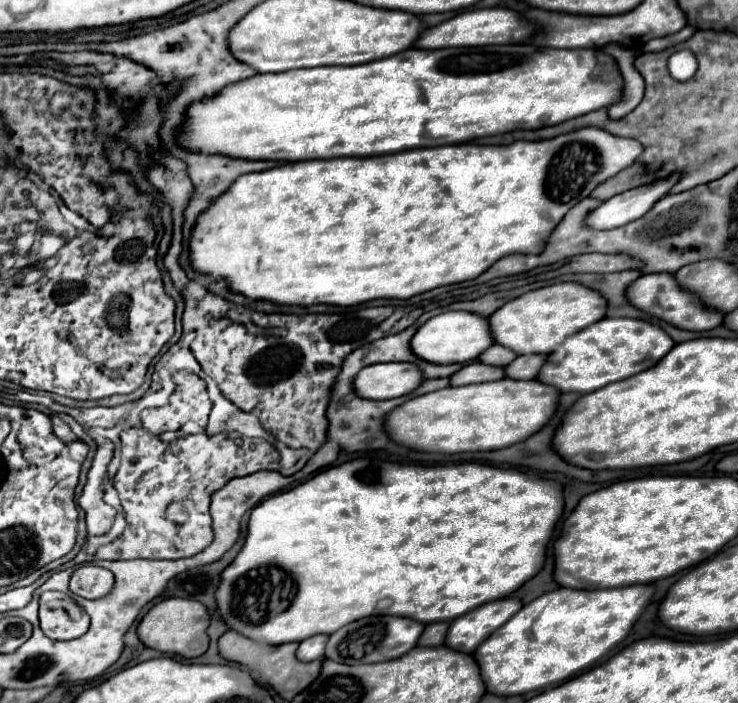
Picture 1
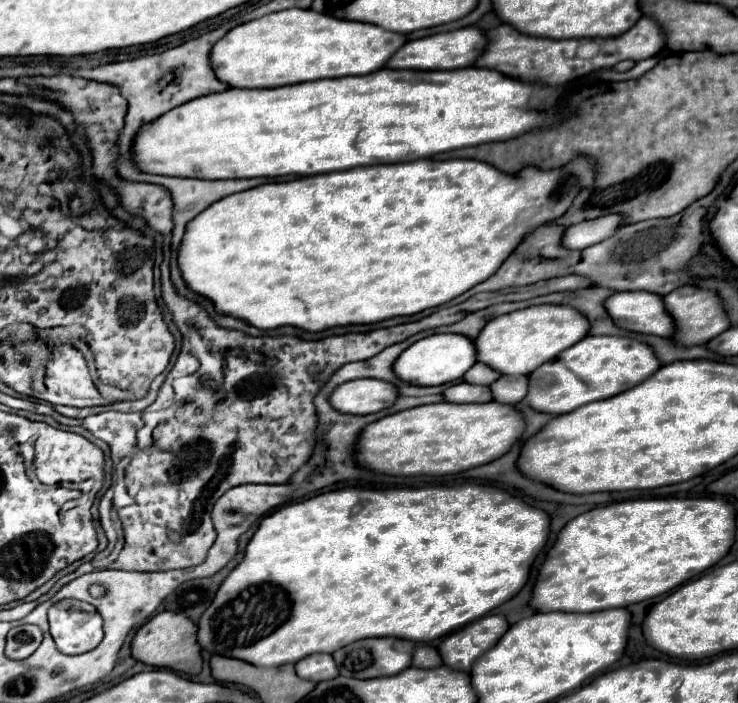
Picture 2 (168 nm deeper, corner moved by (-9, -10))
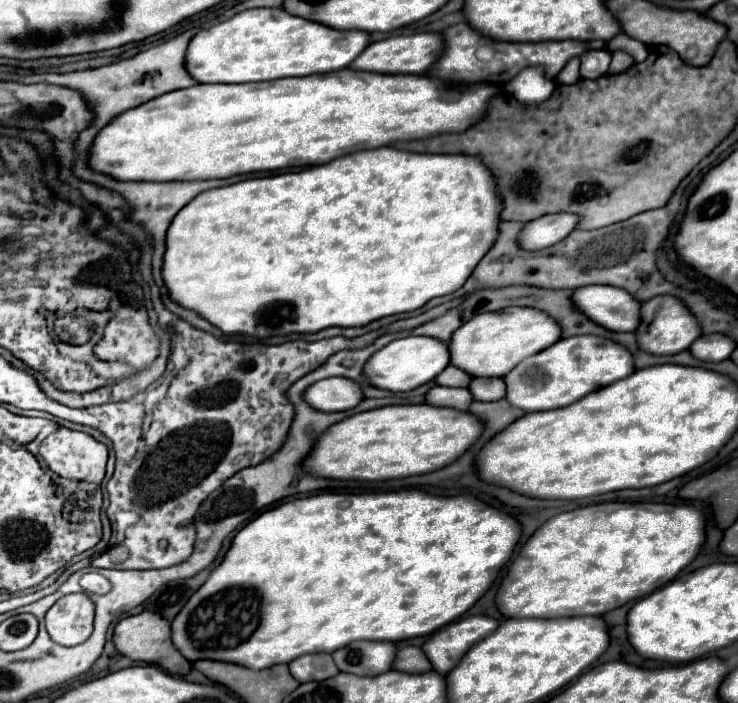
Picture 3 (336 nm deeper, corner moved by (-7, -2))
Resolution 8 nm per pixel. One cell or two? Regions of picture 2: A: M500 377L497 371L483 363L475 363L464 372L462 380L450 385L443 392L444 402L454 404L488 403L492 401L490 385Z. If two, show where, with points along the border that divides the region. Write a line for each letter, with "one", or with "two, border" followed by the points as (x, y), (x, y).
A: two, border (460, 381), (464, 380), (474, 384), (489, 386)

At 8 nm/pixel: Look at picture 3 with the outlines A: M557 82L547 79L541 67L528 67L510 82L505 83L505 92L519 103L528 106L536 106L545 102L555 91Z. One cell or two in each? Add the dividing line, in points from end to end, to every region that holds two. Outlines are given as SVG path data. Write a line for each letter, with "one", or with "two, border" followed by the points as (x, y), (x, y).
A: one

